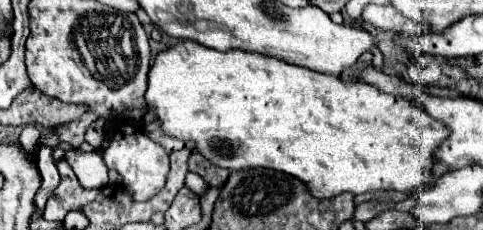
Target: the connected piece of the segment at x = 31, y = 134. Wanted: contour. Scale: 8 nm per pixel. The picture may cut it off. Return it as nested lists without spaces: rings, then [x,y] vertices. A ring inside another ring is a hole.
[[[26,126],[24,130],[22,130],[22,134],[20,134],[20,144],[24,146],[24,150],[28,152],[28,154],[34,154],[36,150],[34,148],[38,148],[36,144],[38,144],[38,138],[40,138],[40,128],[36,128],[36,126]]]

